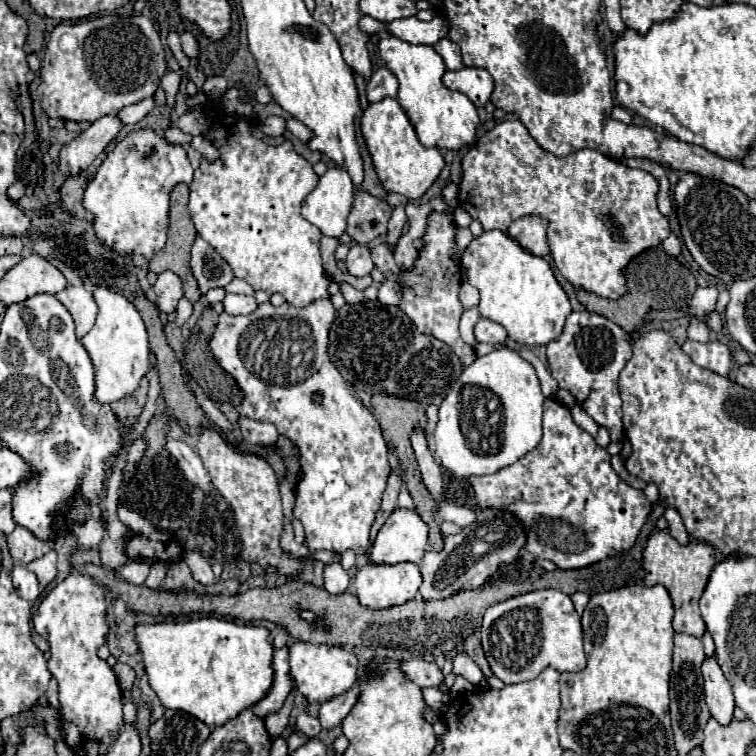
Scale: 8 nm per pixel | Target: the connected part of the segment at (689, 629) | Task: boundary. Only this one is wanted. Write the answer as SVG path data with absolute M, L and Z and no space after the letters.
M655 530L643 548L643 568L645 568L645 584L655 586L663 584L673 600L675 606L675 618L673 628L675 632L687 632L691 636L703 636L705 622L699 614L699 596L703 594L703 588L707 584L707 576L711 574L711 568L715 566L715 550L713 546L705 542L689 542L679 544L669 530Z

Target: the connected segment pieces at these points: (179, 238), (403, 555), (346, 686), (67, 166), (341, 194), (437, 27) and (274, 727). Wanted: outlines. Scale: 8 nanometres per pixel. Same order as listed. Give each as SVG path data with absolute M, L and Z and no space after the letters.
M177 184L171 192L171 212L169 212L169 220L171 220L171 226L169 226L169 238L167 238L167 244L161 252L157 252L153 256L153 260L149 262L149 268L151 272L155 274L161 274L165 270L173 270L177 276L183 278L183 290L185 290L185 296L189 298L189 302L197 302L201 298L201 292L199 292L199 286L197 286L197 280L191 272L191 266L189 266L189 258L191 258L191 246L193 246L193 240L197 236L195 232L195 226L191 222L191 216L187 212L187 196L189 196L189 188L187 184Z
M397 508L377 534L369 560L375 564L419 564L429 546L429 526L415 508Z
M295 640L295 642L291 642L289 664L291 664L291 674L297 680L297 690L309 702L317 702L317 704L351 690L359 678L359 666L357 666L355 654L341 646L311 644L311 642Z
M103 116L95 120L85 132L59 150L59 172L63 176L77 176L87 170L93 158L107 148L121 128L123 124L117 116Z
M329 168L317 188L303 200L303 218L315 224L325 236L341 238L347 228L347 216L351 212L355 184L347 170Z
M415 16L399 18L389 24L389 32L411 44L433 46L435 42L439 42L441 38L447 36L447 20L443 20L443 16L435 16L429 22L421 22Z
M291 678L291 682L293 682L293 688L291 688L289 696L285 698L283 706L281 706L277 712L267 714L267 718L265 718L265 726L267 726L267 730L271 732L273 738L281 736L281 734L285 732L285 728L287 728L287 722L289 722L289 714L291 714L291 708L293 708L293 700L295 700L295 694L297 694L297 690L295 690L295 680Z

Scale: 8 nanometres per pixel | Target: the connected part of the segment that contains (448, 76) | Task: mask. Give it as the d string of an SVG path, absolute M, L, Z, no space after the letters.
M461 68L457 72L445 72L443 84L449 90L465 94L477 108L485 106L493 92L493 78L483 68Z

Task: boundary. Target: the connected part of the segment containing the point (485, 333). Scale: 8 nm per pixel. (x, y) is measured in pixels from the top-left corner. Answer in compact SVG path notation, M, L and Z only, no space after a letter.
M481 318L475 326L475 338L479 342L487 342L487 344L505 344L507 342L507 332L501 324Z

